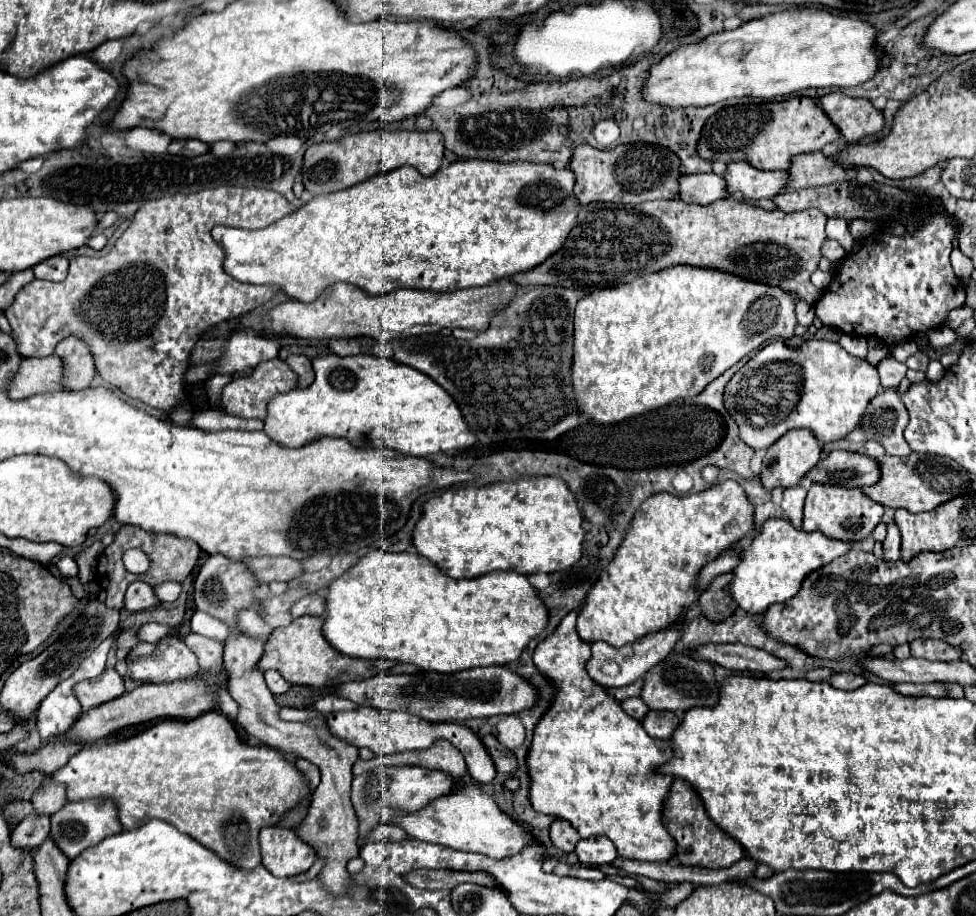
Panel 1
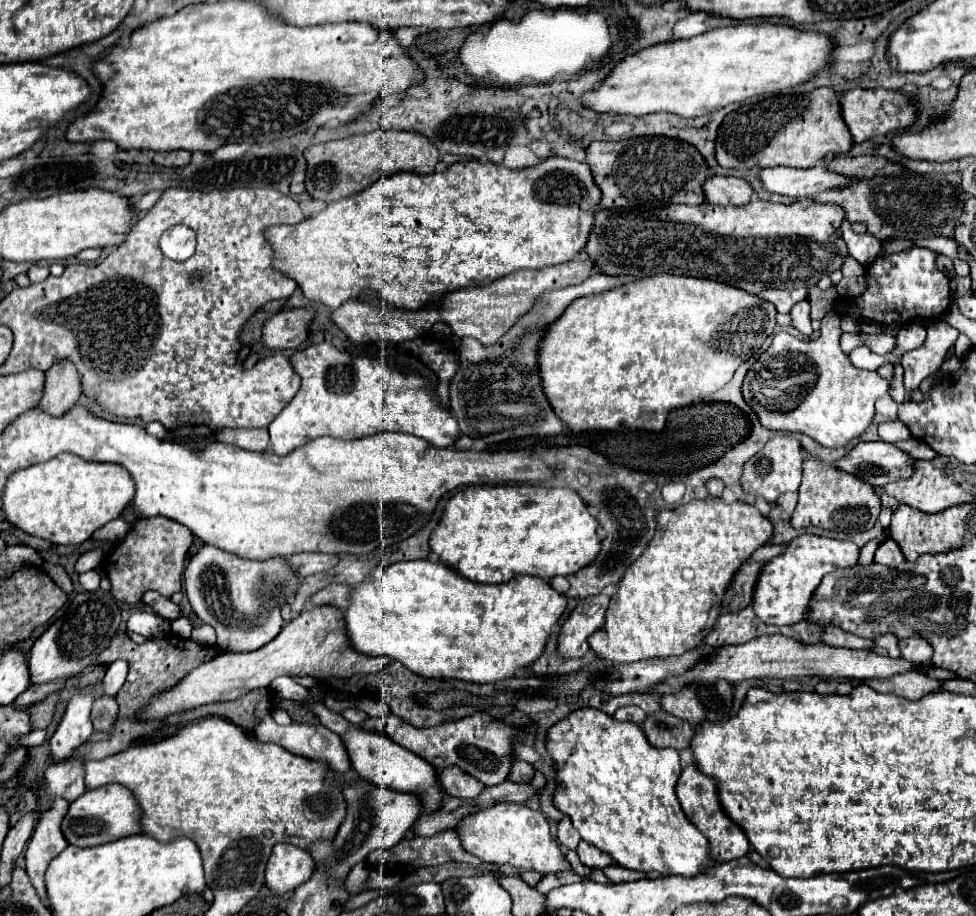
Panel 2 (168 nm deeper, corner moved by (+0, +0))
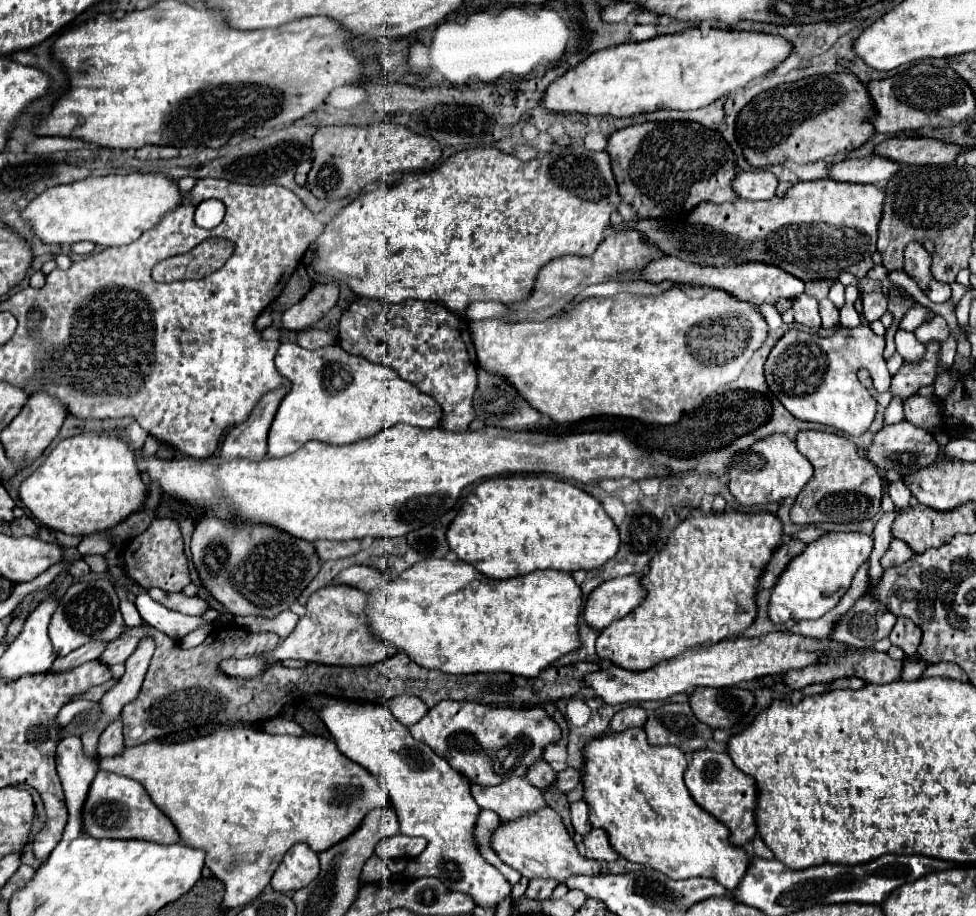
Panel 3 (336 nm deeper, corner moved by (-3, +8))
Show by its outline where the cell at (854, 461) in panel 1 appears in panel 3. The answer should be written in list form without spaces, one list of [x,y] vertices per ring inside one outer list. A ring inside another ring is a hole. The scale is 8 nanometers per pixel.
[[[900,421],[896,425],[886,425],[884,429],[880,429],[874,437],[872,447],[866,451],[866,457],[882,471],[882,469],[896,469],[898,473],[912,475],[928,465],[932,465],[940,455],[940,445],[934,439],[934,435],[922,427],[912,425],[910,421]]]

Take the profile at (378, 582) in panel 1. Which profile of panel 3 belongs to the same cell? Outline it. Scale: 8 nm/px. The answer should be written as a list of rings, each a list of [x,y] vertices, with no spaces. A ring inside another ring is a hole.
[[[426,559],[412,569],[394,577],[392,583],[370,595],[366,615],[374,633],[400,651],[414,663],[440,669],[444,673],[512,673],[536,677],[556,659],[582,647],[578,637],[578,617],[582,613],[582,589],[572,575],[558,571],[534,571],[514,579],[490,579],[464,561]]]

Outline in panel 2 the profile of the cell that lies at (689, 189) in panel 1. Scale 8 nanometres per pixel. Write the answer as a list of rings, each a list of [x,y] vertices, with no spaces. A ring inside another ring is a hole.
[[[709,177],[703,183],[703,195],[713,205],[745,205],[753,197],[753,189],[739,177]]]

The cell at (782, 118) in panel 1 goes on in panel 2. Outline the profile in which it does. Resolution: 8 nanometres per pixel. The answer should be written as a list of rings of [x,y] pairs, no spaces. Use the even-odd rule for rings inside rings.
[[[819,87],[803,95],[773,95],[757,103],[743,105],[729,113],[715,141],[715,159],[723,167],[799,167],[807,169],[827,155],[847,153],[853,145],[851,133],[841,117],[839,95],[829,87]]]

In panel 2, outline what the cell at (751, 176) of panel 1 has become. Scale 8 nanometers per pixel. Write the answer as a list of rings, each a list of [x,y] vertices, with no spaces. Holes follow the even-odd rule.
[[[823,163],[811,167],[811,169],[791,169],[791,167],[771,167],[761,169],[759,179],[763,183],[763,189],[777,195],[787,197],[811,197],[819,191],[841,187],[851,183],[851,179],[843,179],[843,175],[835,175],[823,167]]]

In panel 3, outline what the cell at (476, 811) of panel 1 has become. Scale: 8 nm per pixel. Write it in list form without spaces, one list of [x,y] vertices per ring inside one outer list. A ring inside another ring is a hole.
[[[546,807],[542,815],[530,815],[530,819],[514,819],[514,823],[502,821],[494,833],[494,851],[526,879],[554,879],[556,883],[566,883],[572,875],[602,875],[600,863],[578,853],[560,815],[550,807]]]

